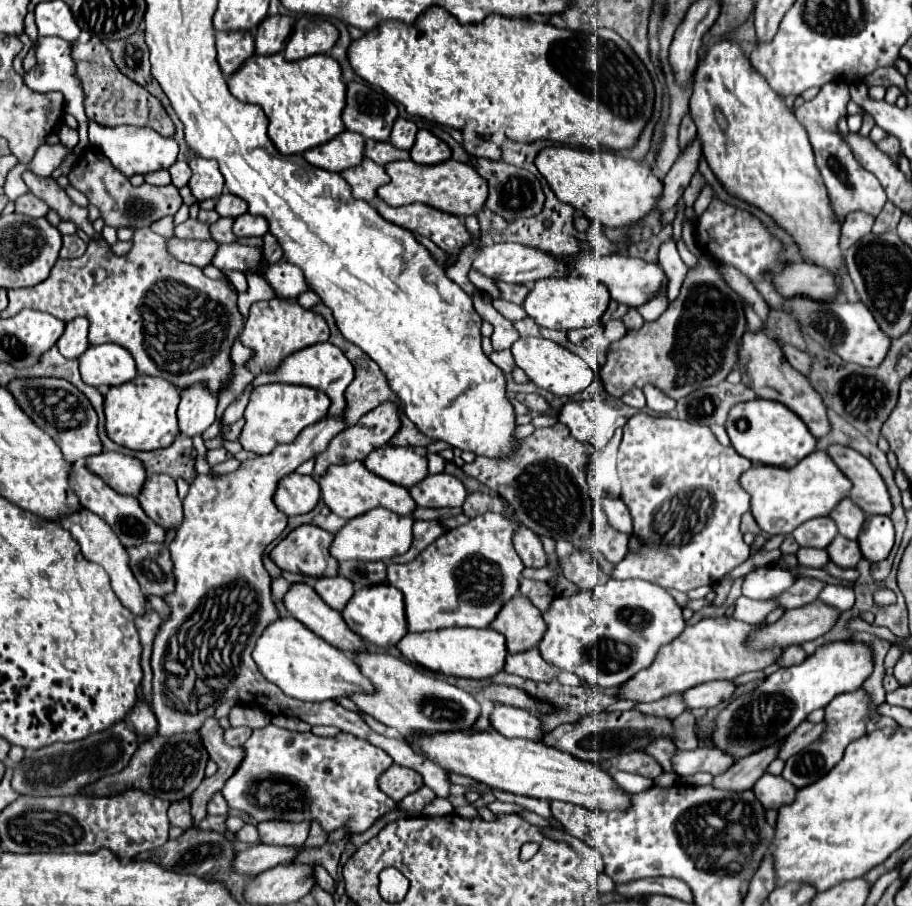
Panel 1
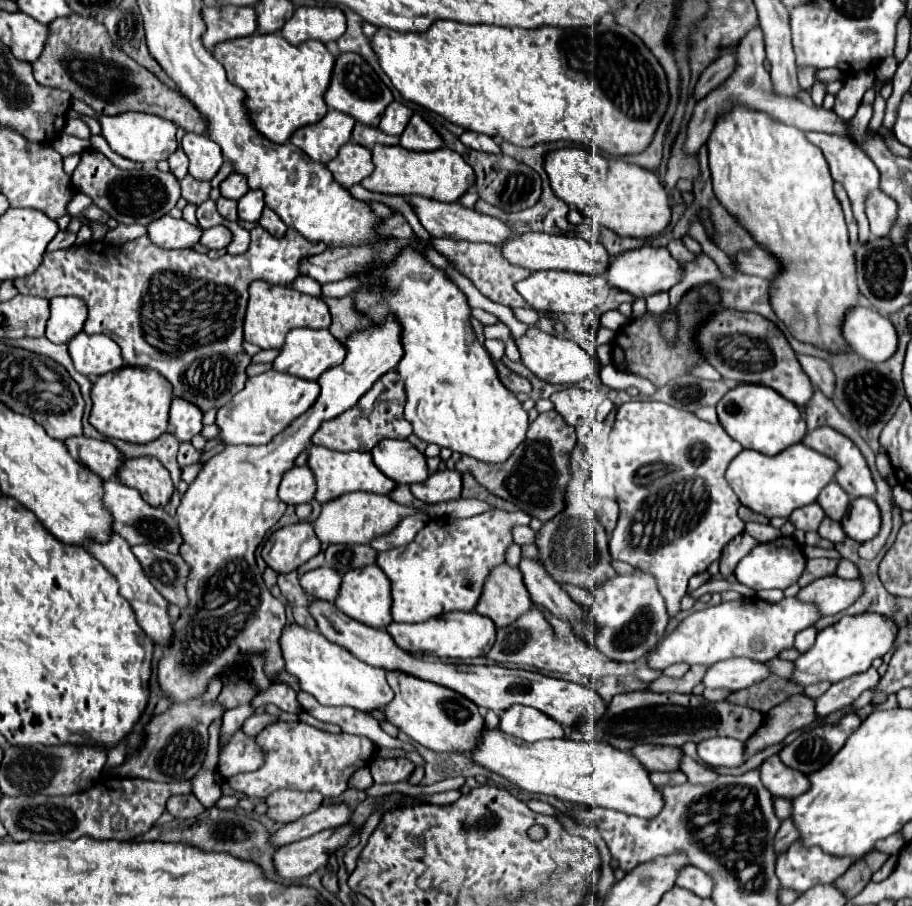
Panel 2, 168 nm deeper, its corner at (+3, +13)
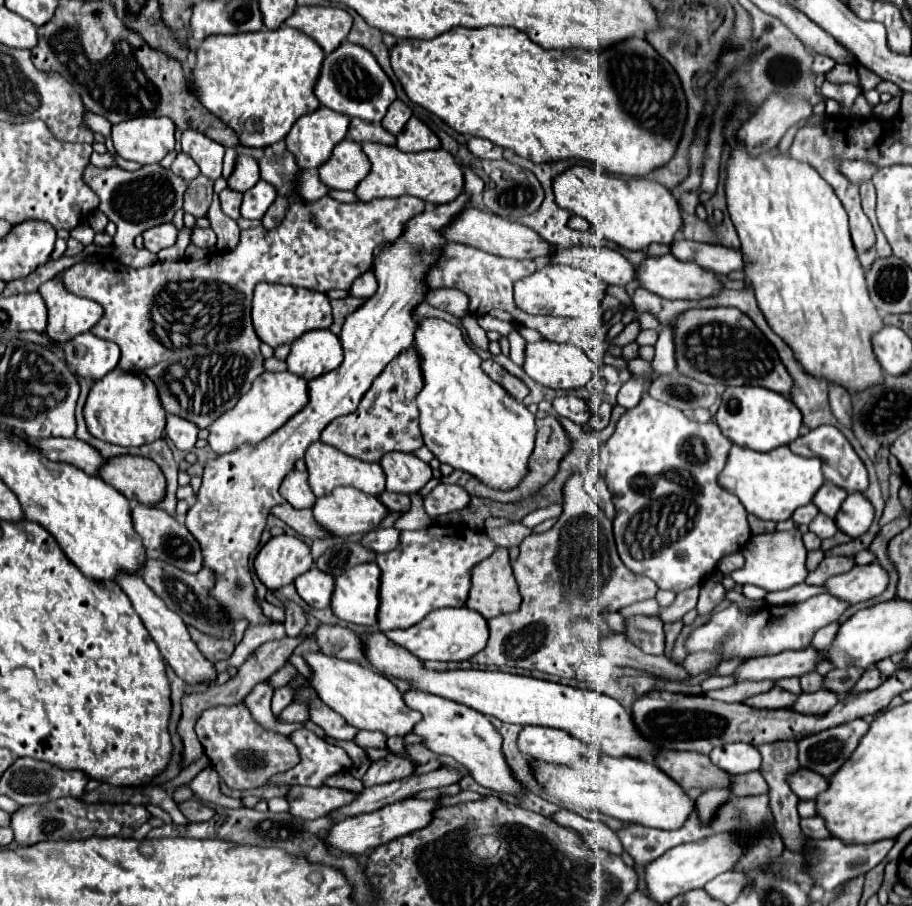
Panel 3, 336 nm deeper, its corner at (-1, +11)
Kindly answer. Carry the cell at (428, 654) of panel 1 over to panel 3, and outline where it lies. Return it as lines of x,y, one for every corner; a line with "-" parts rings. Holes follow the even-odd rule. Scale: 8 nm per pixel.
466,606
462,608
440,608
432,614
428,614
424,620
420,620
416,626
410,626
408,630
390,630
386,636
406,648
410,654
414,654
418,660
470,660
474,654
478,654
488,640
488,628
486,628
486,618
480,616
474,610
468,610

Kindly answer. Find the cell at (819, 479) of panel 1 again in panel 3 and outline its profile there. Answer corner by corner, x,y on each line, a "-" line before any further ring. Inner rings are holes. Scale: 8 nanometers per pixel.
732,446
724,470
718,476
718,484
736,494
742,506
762,520
788,520
792,512
812,500
818,488
824,484
822,462
818,458
804,458
794,454
788,446
778,446
770,452
754,452
748,448

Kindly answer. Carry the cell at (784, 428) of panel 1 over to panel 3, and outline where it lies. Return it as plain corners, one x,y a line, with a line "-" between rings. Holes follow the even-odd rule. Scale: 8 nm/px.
740,386
740,388
726,388
722,392
716,422
722,434
734,444
756,452
768,452
774,450
776,446
786,446
800,436
802,414
782,394
764,390
760,386

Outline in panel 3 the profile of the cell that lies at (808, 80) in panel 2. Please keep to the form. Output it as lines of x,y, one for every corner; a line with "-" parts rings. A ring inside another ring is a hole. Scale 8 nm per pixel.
818,54
815,56
814,62
812,64
812,70
815,76
820,74
825,74
829,72
834,66
836,62
832,60
832,58

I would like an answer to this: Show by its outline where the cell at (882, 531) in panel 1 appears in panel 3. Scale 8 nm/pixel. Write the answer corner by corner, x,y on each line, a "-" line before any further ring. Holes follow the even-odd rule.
860,492
850,494
834,518
838,530
848,534
850,538
864,534
870,528
872,520
874,520
874,508

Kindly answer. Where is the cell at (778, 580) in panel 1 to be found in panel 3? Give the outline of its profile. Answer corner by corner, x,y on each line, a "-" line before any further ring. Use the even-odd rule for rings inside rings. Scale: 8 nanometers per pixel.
798,528
790,532
770,532
770,534
758,534
752,536
746,546
742,548
742,554
746,558
746,564
742,570
734,570
728,576
736,584
754,584
766,590
786,590
794,584
804,582
808,570
806,570
806,557
808,551
802,544
802,534

